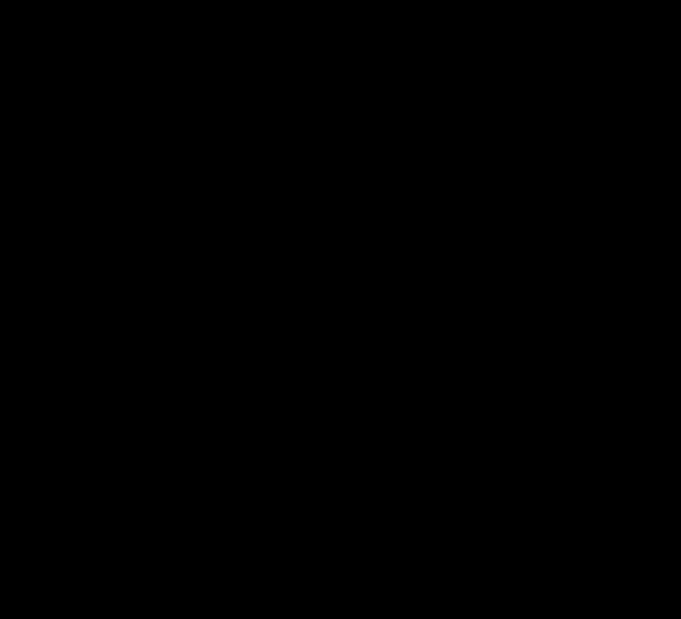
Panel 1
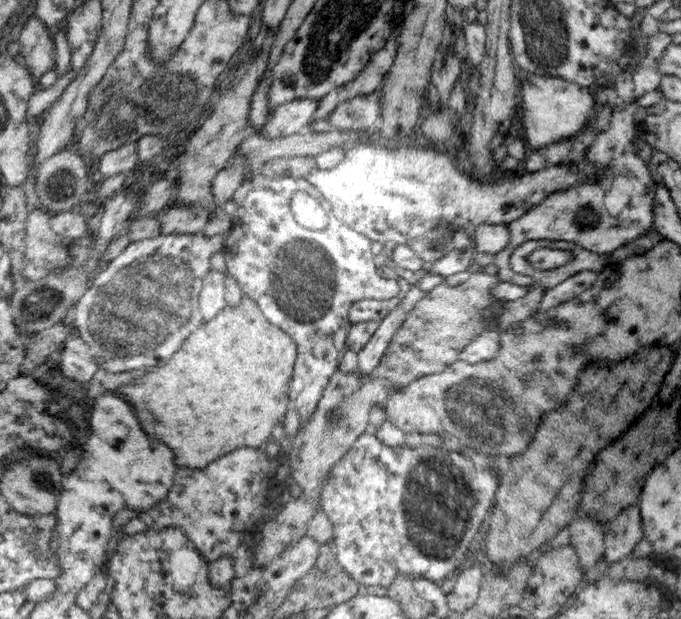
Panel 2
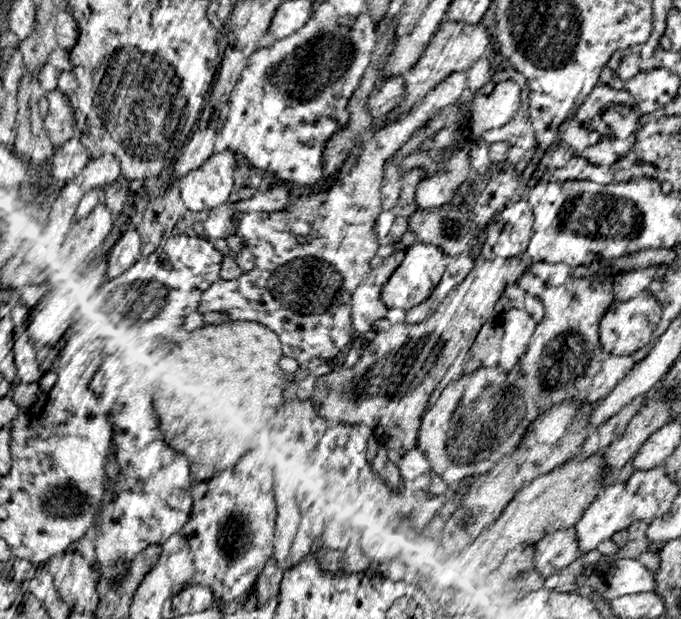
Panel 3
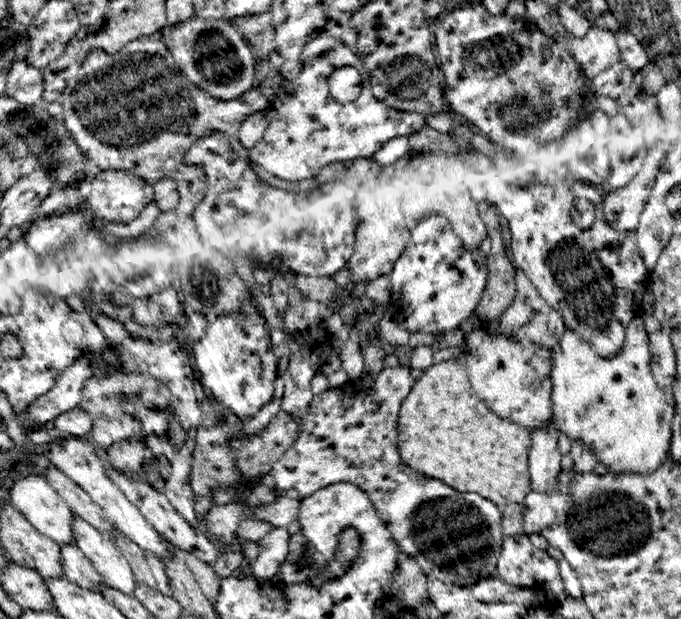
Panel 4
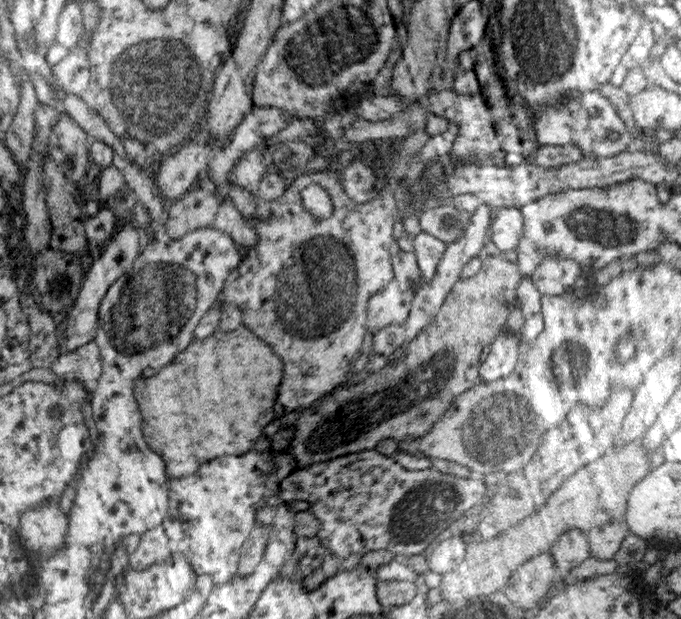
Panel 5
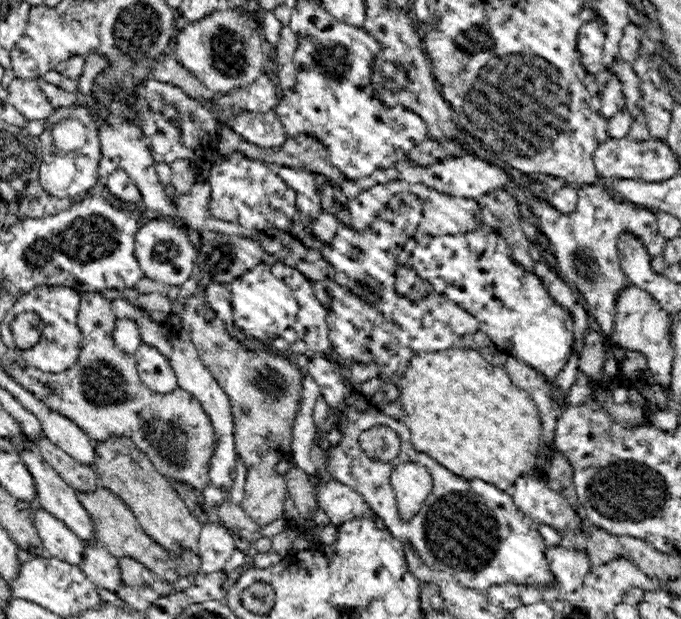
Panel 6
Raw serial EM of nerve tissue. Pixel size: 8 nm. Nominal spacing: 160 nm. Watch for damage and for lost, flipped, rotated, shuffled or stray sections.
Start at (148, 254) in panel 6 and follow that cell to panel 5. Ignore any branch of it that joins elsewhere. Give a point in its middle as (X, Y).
(509, 224)

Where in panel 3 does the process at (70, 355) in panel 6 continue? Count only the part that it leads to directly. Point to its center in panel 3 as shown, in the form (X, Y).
(628, 325)

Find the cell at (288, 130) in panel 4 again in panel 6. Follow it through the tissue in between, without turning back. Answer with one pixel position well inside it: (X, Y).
(331, 101)

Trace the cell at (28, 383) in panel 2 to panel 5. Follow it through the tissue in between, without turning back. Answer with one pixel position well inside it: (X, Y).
(41, 432)

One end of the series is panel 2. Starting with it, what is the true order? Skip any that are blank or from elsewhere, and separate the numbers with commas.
2, 5, 3, 6, 4

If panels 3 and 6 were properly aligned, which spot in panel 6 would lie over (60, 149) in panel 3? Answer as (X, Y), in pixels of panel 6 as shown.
(612, 153)

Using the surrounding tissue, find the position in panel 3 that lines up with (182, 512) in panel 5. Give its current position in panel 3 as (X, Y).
(210, 514)

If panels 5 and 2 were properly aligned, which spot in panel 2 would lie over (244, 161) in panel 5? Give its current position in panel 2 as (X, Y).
(241, 165)

